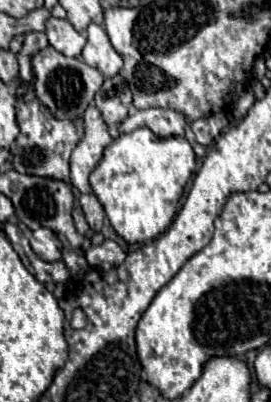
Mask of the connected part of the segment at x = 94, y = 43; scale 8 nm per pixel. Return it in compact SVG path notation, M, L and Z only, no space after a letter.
M95 23L87 27L87 45L81 59L91 67L97 67L105 77L113 77L123 69L121 55L113 49L105 29Z

